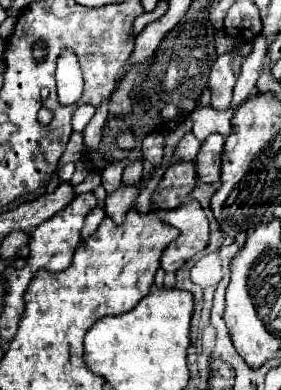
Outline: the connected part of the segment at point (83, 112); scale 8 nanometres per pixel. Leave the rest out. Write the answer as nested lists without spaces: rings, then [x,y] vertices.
[[[90,104],[80,105],[72,116],[72,128],[75,132],[82,132],[88,122],[95,115],[95,108]]]

